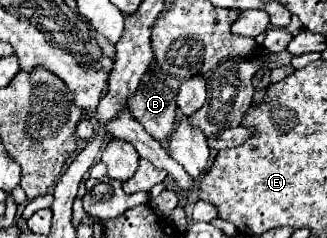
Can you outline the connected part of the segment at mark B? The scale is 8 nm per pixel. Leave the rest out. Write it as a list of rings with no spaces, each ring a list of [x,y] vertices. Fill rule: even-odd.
[[[154,68],[142,76],[136,94],[128,100],[128,112],[158,142],[166,142],[174,132],[178,86],[174,76]]]

